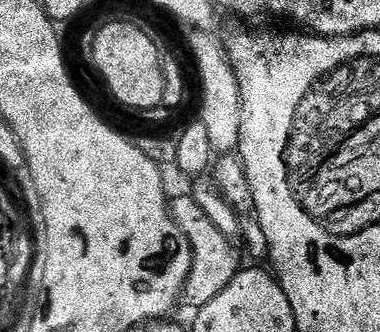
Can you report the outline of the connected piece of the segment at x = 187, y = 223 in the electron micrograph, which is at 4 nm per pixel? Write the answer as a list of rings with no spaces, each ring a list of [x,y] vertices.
[[[190,194],[173,195],[170,200],[170,211],[172,220],[180,227],[182,234],[188,239],[188,245],[192,247],[192,265],[188,281],[184,284],[182,300],[185,305],[188,303],[192,310],[199,310],[206,306],[206,302],[210,302],[210,298],[218,298],[218,294],[222,294],[222,290],[230,286],[236,273],[241,271],[242,263],[240,264],[240,256],[236,253],[237,245],[228,240],[226,234],[222,234],[222,230],[218,230],[218,226],[210,222],[210,218],[206,218],[202,210],[198,210]]]

